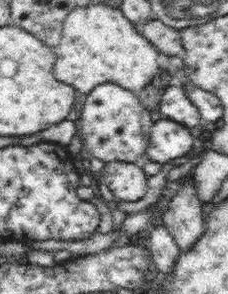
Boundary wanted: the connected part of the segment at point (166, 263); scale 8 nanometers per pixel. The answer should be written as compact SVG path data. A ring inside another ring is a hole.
M156 226L152 231L147 232L146 236L148 249L156 267L167 275L172 270L172 265L181 249L165 226Z

